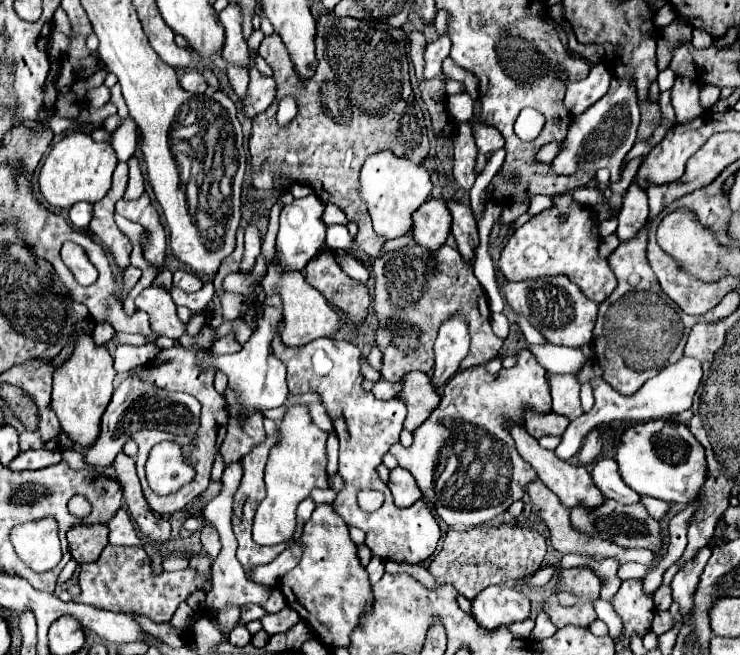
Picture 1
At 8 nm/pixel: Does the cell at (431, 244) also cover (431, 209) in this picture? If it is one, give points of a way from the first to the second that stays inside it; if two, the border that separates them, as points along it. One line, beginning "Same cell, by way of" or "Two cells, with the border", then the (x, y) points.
Same cell, by way of (430, 243)

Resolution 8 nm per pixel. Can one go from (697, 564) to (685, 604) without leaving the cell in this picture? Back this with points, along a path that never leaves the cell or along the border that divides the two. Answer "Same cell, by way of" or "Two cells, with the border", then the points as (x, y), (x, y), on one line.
Same cell, by way of (684, 584)

